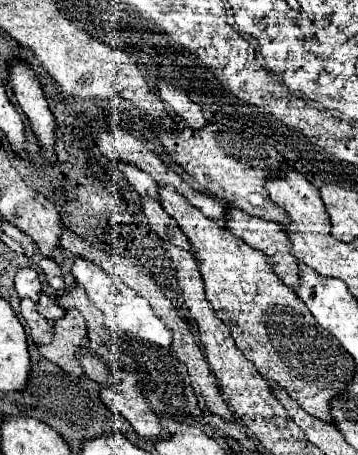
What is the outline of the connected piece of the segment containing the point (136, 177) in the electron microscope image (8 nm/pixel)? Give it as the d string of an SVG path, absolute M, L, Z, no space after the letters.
M119 162L117 168L127 176L127 182L131 184L131 188L133 188L139 196L151 196L151 198L157 200L155 180L153 180L147 172L143 172L143 170L139 170L137 166L127 164L127 162Z

